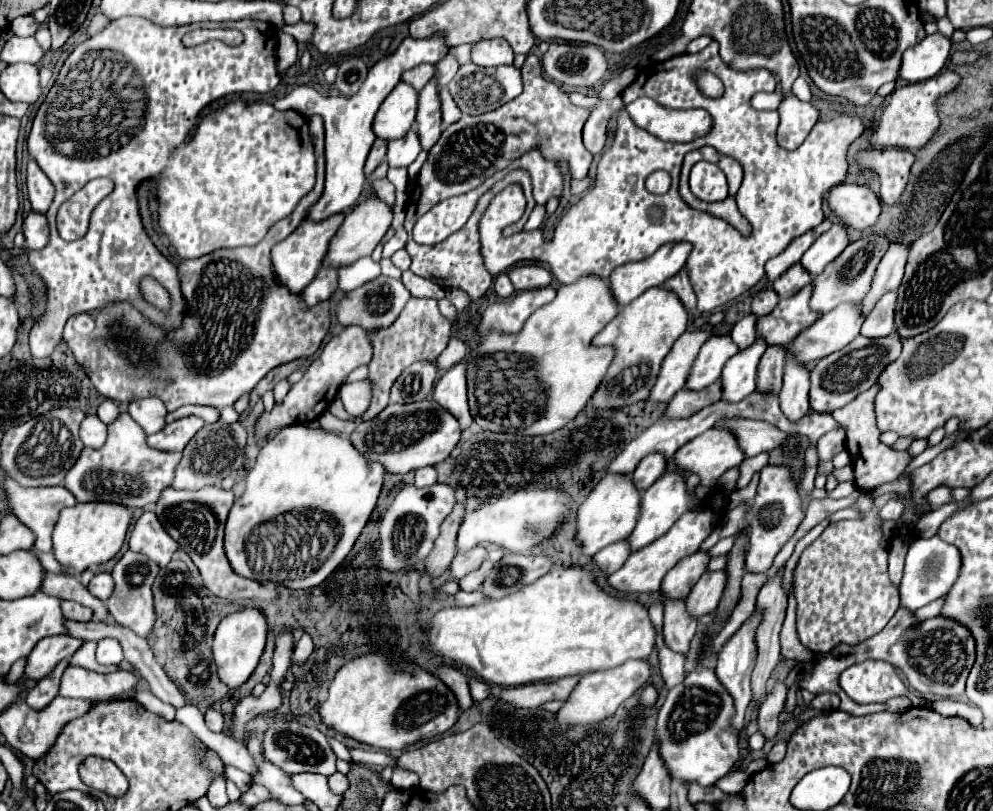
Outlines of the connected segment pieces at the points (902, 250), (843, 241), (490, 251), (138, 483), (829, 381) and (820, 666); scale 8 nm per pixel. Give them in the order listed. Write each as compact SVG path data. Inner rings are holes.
M894 242L888 248L888 252L884 254L884 258L880 260L880 264L876 268L876 276L874 276L872 288L870 288L870 292L862 300L862 314L864 316L868 316L868 312L874 308L876 300L884 292L894 290L894 288L900 286L900 280L904 276L904 264L906 264L908 252L910 252L910 244Z
M836 222L828 232L824 232L802 256L802 266L810 274L820 274L828 262L832 262L850 244L846 226Z
M508 186L506 190L502 190L488 206L488 210L484 212L482 220L480 220L480 238L482 238L482 254L484 254L484 262L486 268L498 276L502 272L506 272L510 266L514 266L520 260L530 260L530 254L522 256L522 248L526 252L526 246L522 246L526 242L526 236L518 236L518 238L506 238L503 236L503 229L517 222L523 215L526 208L526 198L520 186Z
M122 412L122 414L114 420L114 422L110 422L110 424L108 424L108 440L106 440L106 444L104 444L102 448L84 448L84 450L80 452L80 456L78 456L76 464L70 468L68 476L64 478L64 488L68 488L68 490L76 496L76 500L78 500L78 502L118 502L118 504L124 504L124 506L128 506L128 508L136 510L136 508L144 508L144 506L148 506L148 504L154 504L154 502L158 500L160 492L172 484L174 468L176 468L176 464L178 464L178 462L180 462L180 452L160 452L160 450L148 448L148 446L146 446L146 434L144 434L144 430L142 430L142 428L140 428L140 426L138 426L138 424L136 424L130 416L128 416L128 412ZM120 474L126 478L126 490L116 490L116 478L118 478Z
M894 330L894 334L884 338L866 338L858 336L848 344L846 348L822 358L810 372L810 408L816 412L832 412L836 408L846 406L850 400L854 400L858 394L868 390L872 384L878 382L880 372L892 360L896 360L902 352L902 338Z
M900 608L894 614L894 618L886 624L886 628L882 632L878 632L876 636L864 640L862 644L858 644L854 648L850 646L844 652L842 652L842 648L828 652L822 660L818 660L814 664L812 676L802 680L798 686L806 688L812 694L824 694L824 692L838 694L840 696L838 709L854 716L865 716L872 714L872 712L904 712L904 710L908 710L912 704L906 696L898 696L898 698L892 698L888 702L877 703L876 705L874 703L856 704L846 696L846 692L838 686L840 674L846 668L850 668L852 664L860 664L864 660L882 660L882 662L892 664L894 668L900 668L906 674L910 686L924 692L924 694L938 694L938 696L946 696L946 698L962 696L966 692L966 678L968 678L968 672L972 668L972 662L974 662L974 638L958 622L944 620L940 616L930 618L924 624L914 626L912 624L912 612Z

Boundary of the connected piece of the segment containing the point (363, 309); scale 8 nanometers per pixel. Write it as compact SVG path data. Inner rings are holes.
M386 276L376 278L374 282L368 282L344 296L344 300L338 304L338 320L344 326L356 324L366 328L368 332L376 332L380 328L388 328L402 312L406 302L412 298L412 294L406 290L406 286L400 280L392 280Z

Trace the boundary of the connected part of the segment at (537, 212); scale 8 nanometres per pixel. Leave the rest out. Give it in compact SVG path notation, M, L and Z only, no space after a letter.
M538 204L538 206L532 210L532 214L530 214L530 218L528 218L528 222L526 222L524 230L534 230L534 228L540 228L540 224L542 224L544 216L546 216L546 206Z

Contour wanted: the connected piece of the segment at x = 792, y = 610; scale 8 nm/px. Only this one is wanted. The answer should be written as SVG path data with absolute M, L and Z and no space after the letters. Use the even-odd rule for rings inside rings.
M790 594L790 598L788 598L786 620L784 620L782 630L780 630L780 646L780 654L786 659L795 659L801 664L813 660L814 653L802 646L798 636L796 636L796 600L794 600L794 594Z

